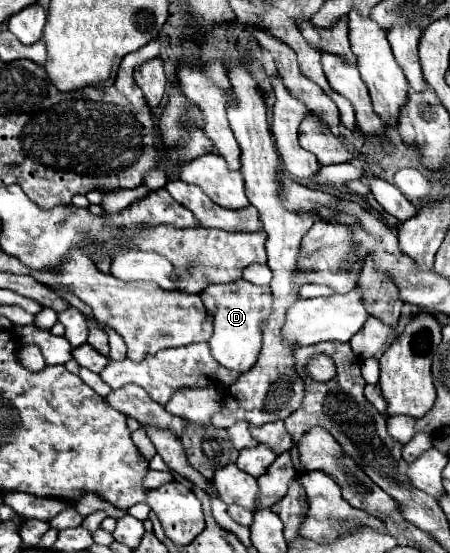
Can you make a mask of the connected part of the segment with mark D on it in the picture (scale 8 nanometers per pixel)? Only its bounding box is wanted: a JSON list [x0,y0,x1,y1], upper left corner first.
[201,265,273,373]

